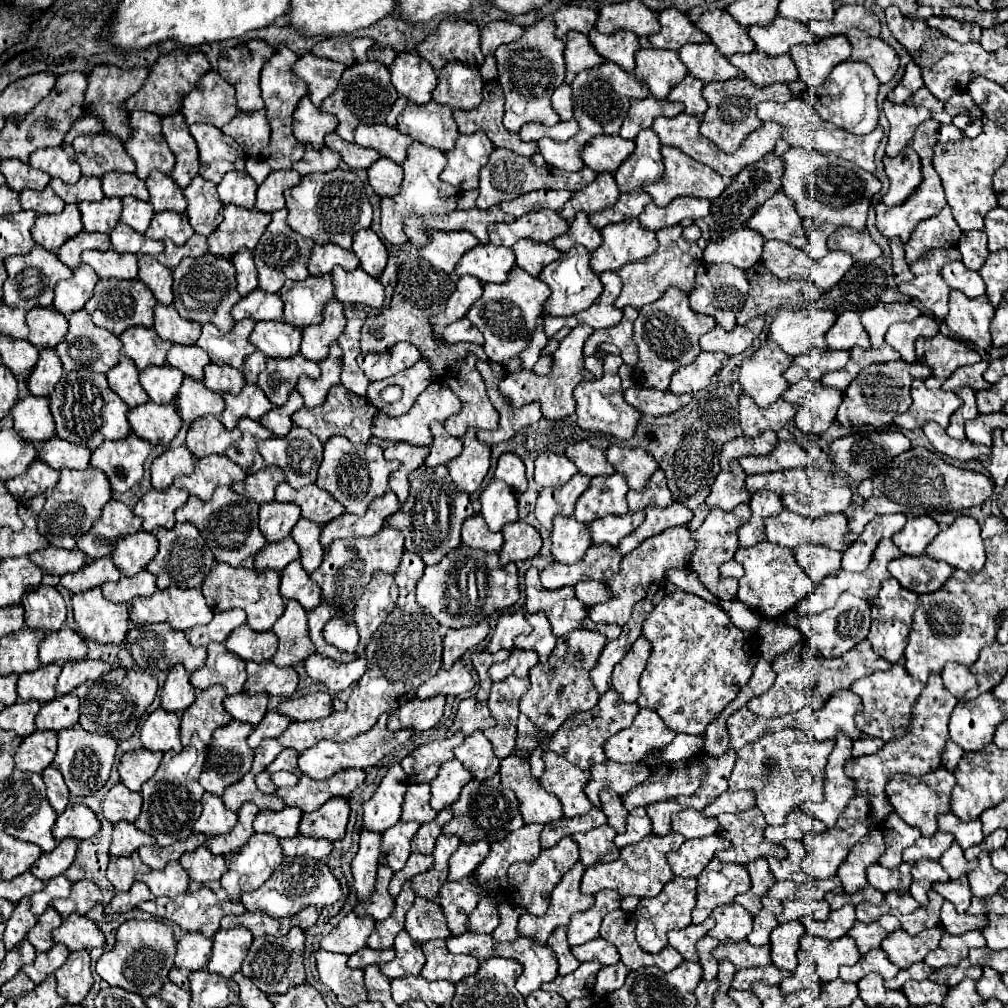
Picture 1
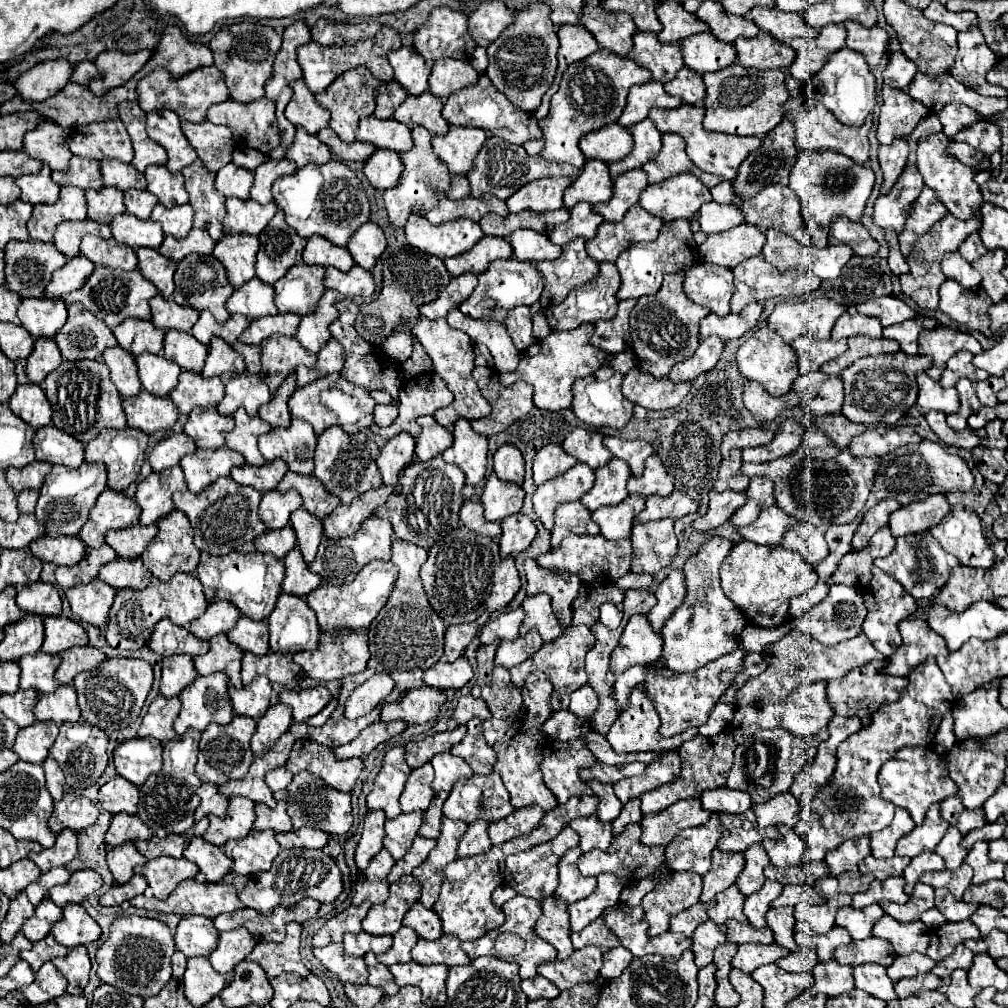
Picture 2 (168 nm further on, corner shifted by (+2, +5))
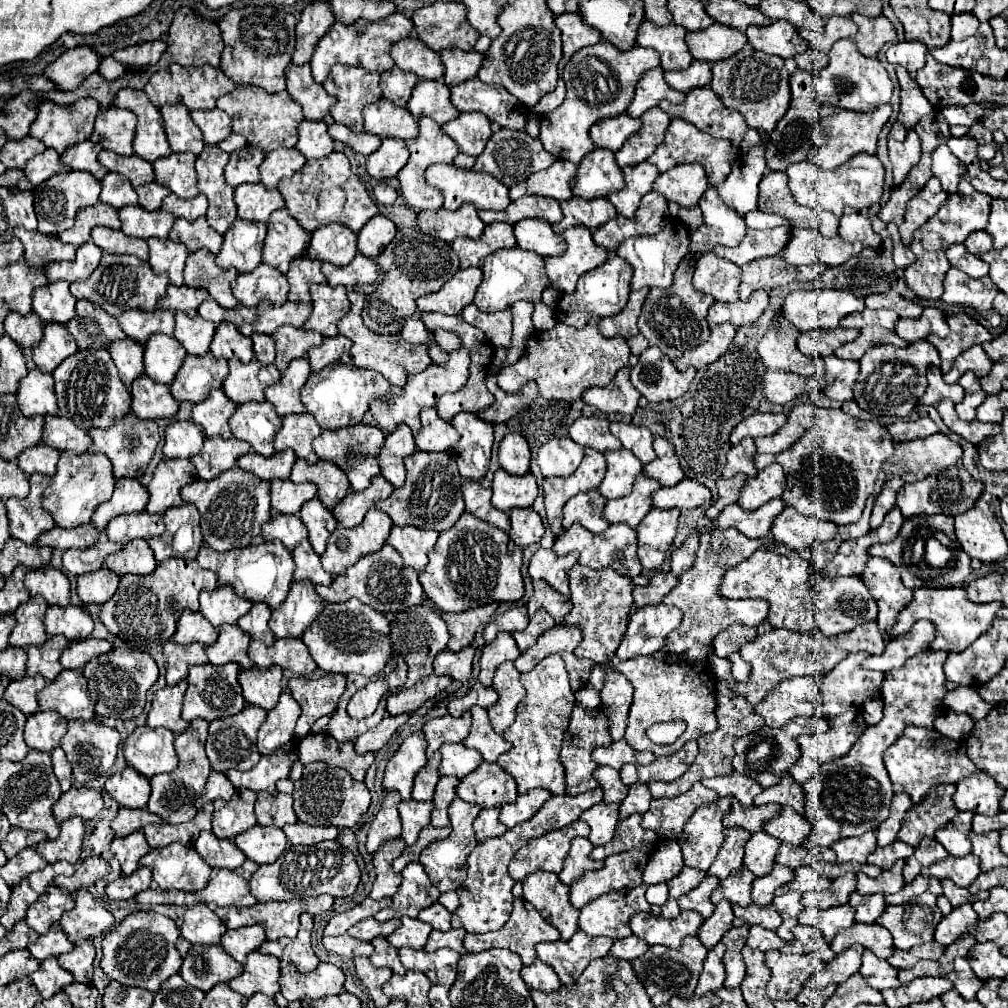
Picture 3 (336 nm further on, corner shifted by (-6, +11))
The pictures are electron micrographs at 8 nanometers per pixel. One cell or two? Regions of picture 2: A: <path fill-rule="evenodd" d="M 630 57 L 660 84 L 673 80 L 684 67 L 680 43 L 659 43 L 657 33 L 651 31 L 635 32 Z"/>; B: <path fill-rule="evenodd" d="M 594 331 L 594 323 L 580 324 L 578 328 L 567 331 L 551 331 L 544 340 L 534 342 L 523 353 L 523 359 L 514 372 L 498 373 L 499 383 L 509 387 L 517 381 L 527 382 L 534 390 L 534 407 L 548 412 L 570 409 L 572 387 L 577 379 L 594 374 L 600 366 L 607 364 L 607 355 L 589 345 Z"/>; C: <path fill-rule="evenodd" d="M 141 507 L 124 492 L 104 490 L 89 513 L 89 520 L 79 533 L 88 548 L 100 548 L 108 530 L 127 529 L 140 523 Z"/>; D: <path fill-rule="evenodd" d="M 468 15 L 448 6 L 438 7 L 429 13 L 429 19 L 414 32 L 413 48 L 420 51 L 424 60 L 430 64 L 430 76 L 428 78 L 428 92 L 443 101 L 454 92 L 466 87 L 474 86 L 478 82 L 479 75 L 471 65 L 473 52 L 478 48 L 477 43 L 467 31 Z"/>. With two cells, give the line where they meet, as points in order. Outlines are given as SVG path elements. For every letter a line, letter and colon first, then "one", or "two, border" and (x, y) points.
A: one
B: one
C: one
D: two, border (469, 61), (467, 59), (443, 57), (430, 64)

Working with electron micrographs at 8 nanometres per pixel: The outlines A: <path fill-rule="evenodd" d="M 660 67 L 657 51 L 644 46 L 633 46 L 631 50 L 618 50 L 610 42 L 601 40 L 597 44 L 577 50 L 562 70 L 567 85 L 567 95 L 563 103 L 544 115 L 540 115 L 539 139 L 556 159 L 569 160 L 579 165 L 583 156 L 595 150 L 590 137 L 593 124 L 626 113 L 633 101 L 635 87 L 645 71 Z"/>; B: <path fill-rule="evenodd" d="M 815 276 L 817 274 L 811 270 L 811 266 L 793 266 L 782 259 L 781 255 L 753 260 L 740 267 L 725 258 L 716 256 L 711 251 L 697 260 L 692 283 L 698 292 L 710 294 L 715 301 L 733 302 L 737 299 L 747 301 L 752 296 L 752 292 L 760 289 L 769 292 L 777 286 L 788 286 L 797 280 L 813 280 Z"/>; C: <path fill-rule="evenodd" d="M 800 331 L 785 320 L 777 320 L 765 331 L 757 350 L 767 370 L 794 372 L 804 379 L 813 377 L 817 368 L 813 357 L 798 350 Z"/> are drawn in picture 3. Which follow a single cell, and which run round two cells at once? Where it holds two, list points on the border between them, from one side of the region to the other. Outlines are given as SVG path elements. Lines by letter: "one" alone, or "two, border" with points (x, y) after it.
A: one
B: two, border (741, 267), (737, 289), (738, 298)
C: one

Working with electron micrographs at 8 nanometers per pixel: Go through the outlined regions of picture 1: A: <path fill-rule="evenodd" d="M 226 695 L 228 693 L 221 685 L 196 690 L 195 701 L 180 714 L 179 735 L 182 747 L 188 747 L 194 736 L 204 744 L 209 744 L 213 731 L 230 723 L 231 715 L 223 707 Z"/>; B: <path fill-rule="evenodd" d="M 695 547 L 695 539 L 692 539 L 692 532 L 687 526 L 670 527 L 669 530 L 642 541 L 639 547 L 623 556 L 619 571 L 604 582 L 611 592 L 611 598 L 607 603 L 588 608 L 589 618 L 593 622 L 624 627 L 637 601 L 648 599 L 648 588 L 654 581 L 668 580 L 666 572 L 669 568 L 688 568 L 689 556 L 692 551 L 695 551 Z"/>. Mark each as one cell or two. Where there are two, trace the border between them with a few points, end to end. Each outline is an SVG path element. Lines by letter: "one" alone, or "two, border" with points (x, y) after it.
A: one
B: one

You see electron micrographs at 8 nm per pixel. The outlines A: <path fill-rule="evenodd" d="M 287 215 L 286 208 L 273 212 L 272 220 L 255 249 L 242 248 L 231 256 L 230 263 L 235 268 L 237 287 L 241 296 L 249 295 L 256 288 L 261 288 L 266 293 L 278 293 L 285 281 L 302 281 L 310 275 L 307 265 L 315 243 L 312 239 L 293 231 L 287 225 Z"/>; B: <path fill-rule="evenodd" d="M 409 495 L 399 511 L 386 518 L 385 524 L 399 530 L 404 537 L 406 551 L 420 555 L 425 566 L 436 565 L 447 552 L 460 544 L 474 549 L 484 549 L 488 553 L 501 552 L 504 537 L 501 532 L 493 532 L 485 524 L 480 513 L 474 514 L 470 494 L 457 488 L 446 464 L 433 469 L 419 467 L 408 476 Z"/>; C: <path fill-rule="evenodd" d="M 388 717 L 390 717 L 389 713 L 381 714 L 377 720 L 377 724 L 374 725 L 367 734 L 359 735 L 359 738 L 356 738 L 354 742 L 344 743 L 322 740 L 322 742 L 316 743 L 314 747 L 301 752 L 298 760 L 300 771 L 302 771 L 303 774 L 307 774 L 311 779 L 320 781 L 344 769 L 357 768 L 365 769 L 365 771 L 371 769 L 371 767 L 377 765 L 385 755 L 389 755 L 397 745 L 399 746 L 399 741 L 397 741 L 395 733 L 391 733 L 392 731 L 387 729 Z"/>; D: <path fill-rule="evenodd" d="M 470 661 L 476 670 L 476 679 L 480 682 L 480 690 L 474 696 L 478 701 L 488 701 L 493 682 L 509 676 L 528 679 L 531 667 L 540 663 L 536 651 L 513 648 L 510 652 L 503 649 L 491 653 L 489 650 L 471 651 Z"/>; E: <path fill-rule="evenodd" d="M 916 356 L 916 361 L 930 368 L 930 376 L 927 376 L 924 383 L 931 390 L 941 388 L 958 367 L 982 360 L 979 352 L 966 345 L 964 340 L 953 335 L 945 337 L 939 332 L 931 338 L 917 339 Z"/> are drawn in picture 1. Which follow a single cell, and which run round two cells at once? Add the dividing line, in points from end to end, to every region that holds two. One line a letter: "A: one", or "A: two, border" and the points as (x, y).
A: two, border (254, 250), (253, 261), (257, 273), (258, 287)
B: two, border (473, 515), (467, 518), (461, 525), (460, 537), (462, 543)
C: one
D: two, border (510, 652), (506, 659), (495, 662), (488, 669), (488, 675), (493, 681)
E: one

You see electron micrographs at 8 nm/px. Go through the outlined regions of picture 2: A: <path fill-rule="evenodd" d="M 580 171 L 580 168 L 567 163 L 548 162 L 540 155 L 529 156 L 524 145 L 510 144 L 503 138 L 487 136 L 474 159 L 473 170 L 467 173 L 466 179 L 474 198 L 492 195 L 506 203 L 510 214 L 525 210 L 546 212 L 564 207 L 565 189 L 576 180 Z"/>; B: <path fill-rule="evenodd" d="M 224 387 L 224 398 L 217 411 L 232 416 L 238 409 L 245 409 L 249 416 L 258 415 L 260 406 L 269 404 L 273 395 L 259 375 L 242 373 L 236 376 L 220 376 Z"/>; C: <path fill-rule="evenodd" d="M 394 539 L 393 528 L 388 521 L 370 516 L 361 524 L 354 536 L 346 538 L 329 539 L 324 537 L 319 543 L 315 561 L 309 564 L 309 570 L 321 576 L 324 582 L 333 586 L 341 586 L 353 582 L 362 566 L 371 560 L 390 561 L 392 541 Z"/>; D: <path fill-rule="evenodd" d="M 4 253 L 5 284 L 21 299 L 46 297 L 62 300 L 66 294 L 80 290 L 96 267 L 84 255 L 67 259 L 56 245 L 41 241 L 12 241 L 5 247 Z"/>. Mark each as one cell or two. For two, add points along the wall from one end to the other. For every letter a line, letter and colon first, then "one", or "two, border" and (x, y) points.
A: two, border (571, 181), (566, 176), (542, 177), (528, 181), (503, 200)
B: one
C: one
D: two, border (68, 259), (50, 277), (44, 288), (44, 296)

